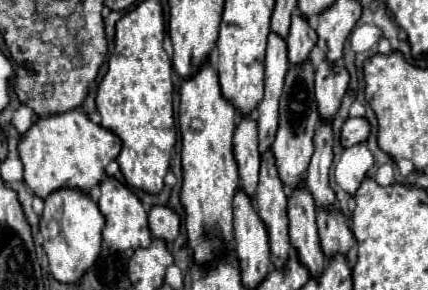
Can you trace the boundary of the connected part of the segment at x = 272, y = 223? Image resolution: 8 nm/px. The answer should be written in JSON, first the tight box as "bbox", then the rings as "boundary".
{"bbox":[255,148,291,268],"boundary":[[[271,148],[265,154],[261,154],[261,172],[255,194],[255,208],[269,230],[271,254],[275,258],[273,266],[281,268],[287,260],[291,242],[289,242],[289,218],[287,218],[287,194],[277,174],[277,164]]]}

